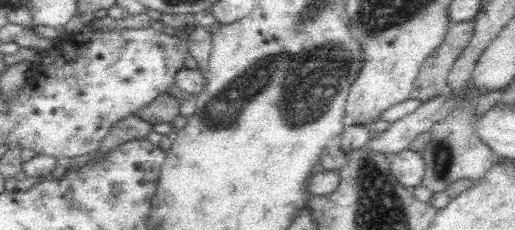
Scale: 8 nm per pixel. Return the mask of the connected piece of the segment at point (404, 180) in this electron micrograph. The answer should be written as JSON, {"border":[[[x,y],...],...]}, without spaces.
{"border":[[[406,148],[387,155],[390,171],[398,183],[405,188],[417,188],[422,185],[425,175],[425,163],[420,151]]]}

